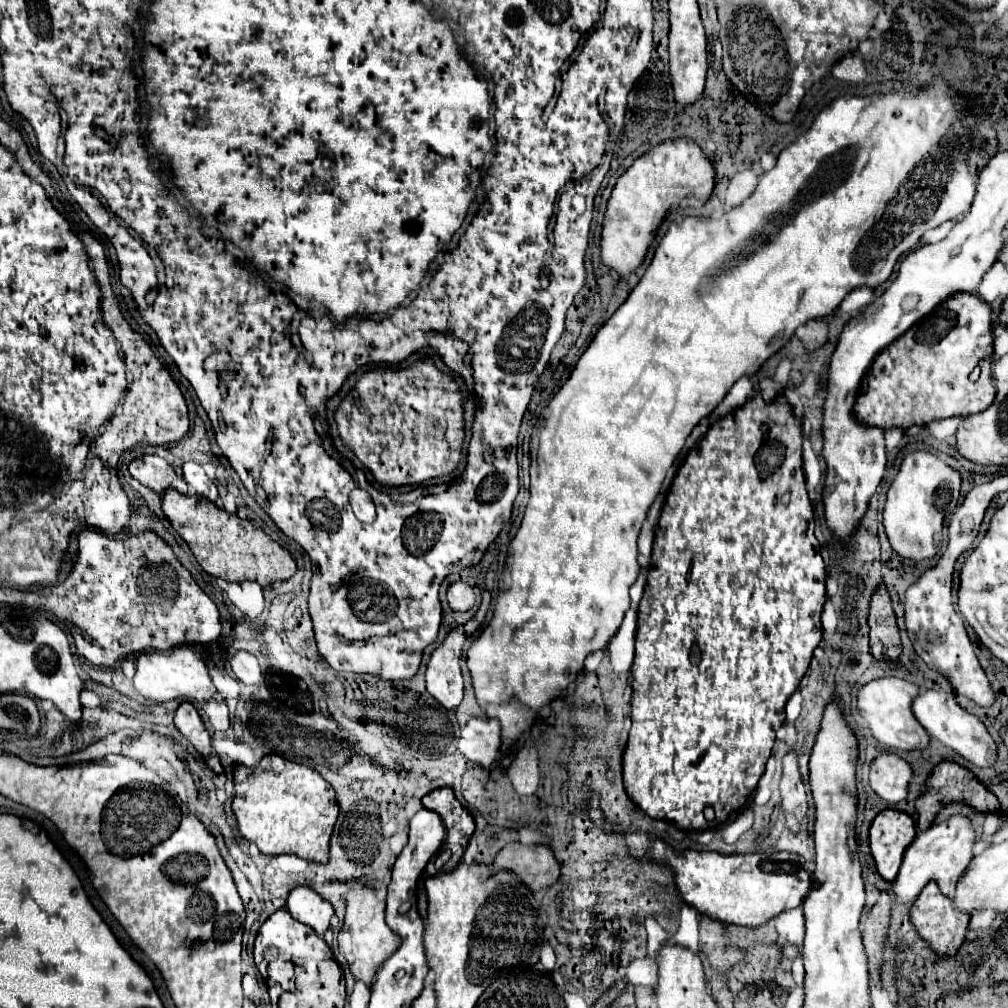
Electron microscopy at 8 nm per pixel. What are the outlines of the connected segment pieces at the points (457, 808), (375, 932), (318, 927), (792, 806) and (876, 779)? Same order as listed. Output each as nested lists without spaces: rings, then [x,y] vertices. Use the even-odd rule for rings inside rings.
[[[448,786],[426,794],[422,798],[422,804],[424,804],[424,808],[440,814],[440,818],[446,824],[446,842],[442,846],[446,856],[450,856],[450,852],[452,852],[452,856],[462,856],[468,846],[470,836],[474,834],[472,814],[456,800],[452,788],[448,788]]]
[[[354,886],[346,894],[346,920],[338,932],[338,946],[340,954],[348,960],[350,972],[354,980],[364,982],[368,988],[374,982],[374,974],[378,966],[390,958],[390,954],[400,946],[398,934],[394,934],[384,922],[384,902],[376,898],[376,892],[368,886]]]
[[[296,886],[288,896],[288,912],[298,922],[310,926],[318,936],[322,936],[328,926],[330,918],[334,914],[334,908],[330,902],[326,902],[316,890],[310,886]]]
[[[790,752],[784,756],[780,796],[782,796],[782,808],[786,814],[788,828],[792,832],[800,832],[802,822],[798,820],[798,816],[806,816],[808,802],[806,802],[806,788],[802,784],[800,772],[798,772],[798,754],[796,752]]]
[[[880,754],[870,766],[870,786],[880,798],[902,802],[908,796],[912,774],[914,770],[904,758],[896,754]]]

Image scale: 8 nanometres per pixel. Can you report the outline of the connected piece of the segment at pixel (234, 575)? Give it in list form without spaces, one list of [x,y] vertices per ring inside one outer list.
[[[168,490],[162,500],[162,510],[174,530],[192,550],[196,562],[210,576],[226,578],[230,582],[250,580],[260,586],[268,586],[288,580],[296,574],[296,562],[292,554],[278,546],[268,534],[264,534],[264,530],[235,514],[224,512],[202,496],[186,496],[176,490]]]

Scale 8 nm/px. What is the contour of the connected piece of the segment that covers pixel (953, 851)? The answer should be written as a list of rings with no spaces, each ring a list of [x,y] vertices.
[[[952,816],[942,824],[932,824],[926,832],[920,832],[914,842],[908,846],[900,872],[892,882],[892,894],[896,896],[898,904],[912,904],[920,890],[934,880],[942,894],[954,896],[954,888],[962,872],[972,860],[972,846],[974,846],[974,828],[964,816]]]

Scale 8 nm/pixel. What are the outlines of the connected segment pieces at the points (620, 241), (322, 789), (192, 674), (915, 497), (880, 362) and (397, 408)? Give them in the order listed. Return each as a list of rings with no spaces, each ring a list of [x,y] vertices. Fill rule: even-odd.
[[[668,140],[634,160],[634,164],[618,178],[608,208],[602,222],[602,240],[600,240],[600,258],[602,264],[610,270],[616,270],[620,276],[634,272],[654,240],[654,234],[668,214],[670,208],[686,206],[696,208],[706,204],[714,188],[714,168],[710,160],[704,158],[700,146],[692,140]]]
[[[278,754],[264,756],[258,766],[246,768],[238,766],[234,772],[236,782],[236,796],[234,796],[234,816],[238,820],[238,830],[246,840],[256,842],[258,850],[262,854],[274,856],[274,854],[296,854],[304,860],[326,864],[328,862],[328,844],[330,836],[340,812],[336,792],[334,788],[312,768],[304,764],[296,764],[292,760],[284,760]]]
[[[180,646],[168,652],[142,652],[136,660],[136,676],[134,676],[134,688],[150,700],[156,702],[168,702],[168,700],[188,700],[196,702],[210,718],[212,726],[216,730],[228,730],[230,720],[228,720],[228,706],[224,698],[218,694],[216,686],[210,680],[208,666],[206,662],[188,646]]]
[[[916,450],[902,460],[900,472],[888,488],[884,504],[884,528],[894,552],[908,560],[934,558],[940,544],[944,518],[954,512],[960,496],[960,474],[936,456]]]
[[[954,294],[946,302],[942,302],[936,310],[932,310],[926,318],[918,320],[898,342],[892,342],[890,348],[882,350],[878,358],[874,358],[874,366],[870,366],[864,382],[864,392],[858,394],[858,402],[854,404],[854,416],[864,426],[886,428],[910,428],[910,426],[926,426],[932,420],[954,418],[954,416],[970,416],[982,412],[994,402],[994,382],[990,376],[992,364],[992,334],[990,334],[990,306],[978,300],[972,294]],[[980,366],[980,378],[972,382],[968,374]]]
[[[370,370],[344,398],[336,420],[344,444],[382,486],[424,482],[452,472],[460,462],[462,396],[454,378],[440,370]]]

